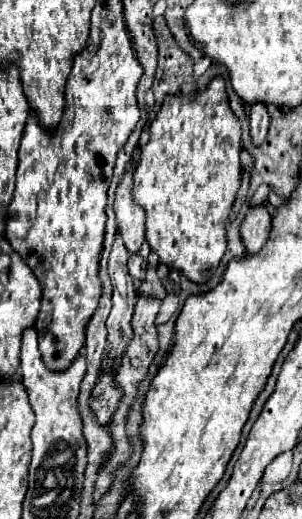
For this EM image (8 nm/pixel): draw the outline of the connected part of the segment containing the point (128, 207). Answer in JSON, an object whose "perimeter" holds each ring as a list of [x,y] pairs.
{"perimeter":[[[126,170],[114,198],[116,226],[130,254],[140,252],[144,244],[144,216],[138,204],[132,200],[132,170]]]}

